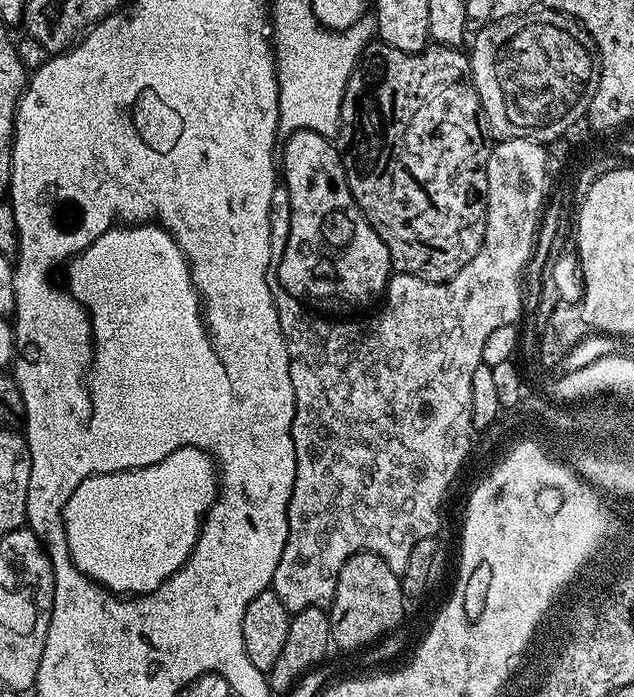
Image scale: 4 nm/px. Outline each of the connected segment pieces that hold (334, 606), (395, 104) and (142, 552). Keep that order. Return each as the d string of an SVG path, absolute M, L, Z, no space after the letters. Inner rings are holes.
M359 552L342 566L334 590L334 598L327 609L331 643L346 651L375 645L391 630L401 627L396 620L406 608L406 597L400 588L400 576L378 554Z
M373 42L364 47L364 53L356 61L356 69L348 80L344 91L344 101L340 107L340 130L338 133L338 147L340 157L346 170L346 178L350 190L354 194L356 204L362 214L370 222L370 226L386 242L386 250L392 259L392 267L396 272L405 272L428 280L432 284L442 284L454 278L466 262L478 254L486 234L486 210L488 209L488 153L490 144L484 141L486 121L476 87L472 84L472 66L467 55L463 56L460 48L445 48L443 46L429 46L420 52L403 52L394 50L394 46L383 42Z
M193 444L174 449L170 454L166 454L166 458L162 458L150 466L128 468L124 472L107 472L106 474L86 478L76 487L74 494L70 494L70 498L64 507L64 534L70 558L74 562L74 566L78 566L78 570L82 574L86 574L89 580L95 580L96 583L101 584L109 592L123 594L124 596L144 596L147 592L158 590L158 586L162 586L162 582L169 580L190 558L190 554L196 545L196 539L200 537L200 525L204 515L207 514L216 501L217 491L218 469L216 461L207 452L202 451L201 448L195 448Z

